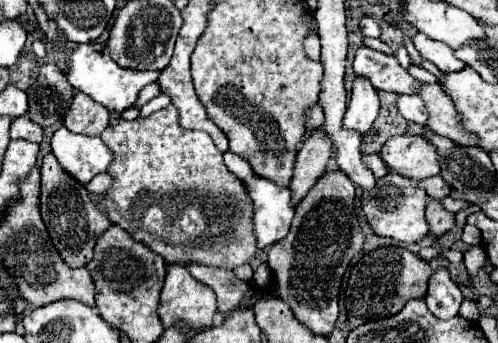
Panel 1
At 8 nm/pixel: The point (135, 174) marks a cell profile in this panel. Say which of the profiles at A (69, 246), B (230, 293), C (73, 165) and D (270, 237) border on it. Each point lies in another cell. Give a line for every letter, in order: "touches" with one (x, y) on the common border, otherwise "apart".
A: touches (99, 209)
B: touches (210, 265)
C: touches (108, 149)
D: touches (248, 197)

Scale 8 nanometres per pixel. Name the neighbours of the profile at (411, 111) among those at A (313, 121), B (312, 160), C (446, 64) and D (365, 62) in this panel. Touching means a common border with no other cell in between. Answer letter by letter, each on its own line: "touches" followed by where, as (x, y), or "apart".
A: apart
B: apart
C: apart
D: touches (408, 93)

